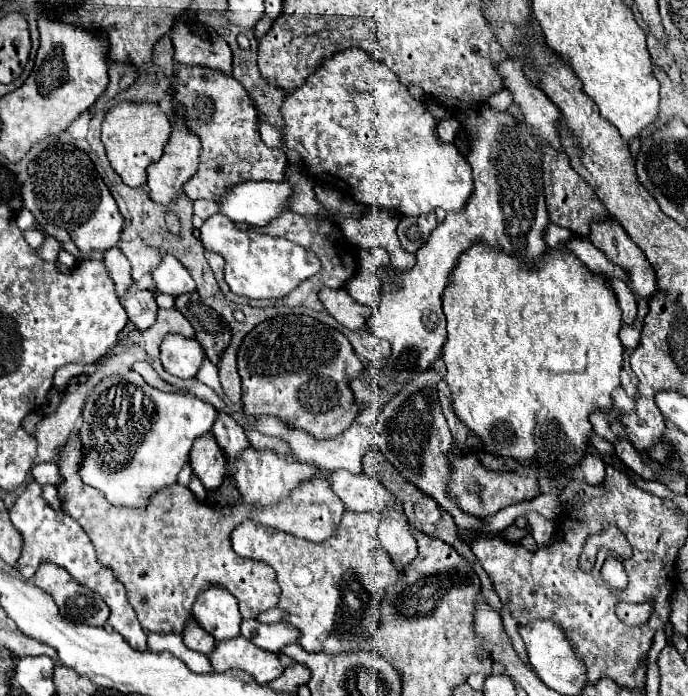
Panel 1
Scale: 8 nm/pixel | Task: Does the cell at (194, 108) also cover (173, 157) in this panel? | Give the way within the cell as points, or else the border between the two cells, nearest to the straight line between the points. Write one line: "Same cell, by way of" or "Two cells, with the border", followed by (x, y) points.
Two cells, with the border (173, 83), (176, 84), (176, 100), (182, 105), (184, 122), (193, 133), (199, 136), (202, 145), (199, 168), (192, 180), (184, 184), (184, 192)

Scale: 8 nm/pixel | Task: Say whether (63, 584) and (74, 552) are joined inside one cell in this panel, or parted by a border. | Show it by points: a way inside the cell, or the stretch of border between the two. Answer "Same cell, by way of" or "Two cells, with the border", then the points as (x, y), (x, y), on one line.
Two cells, with the border (42, 563), (51, 562), (60, 565), (70, 573), (70, 576), (74, 577), (74, 580), (91, 589)

